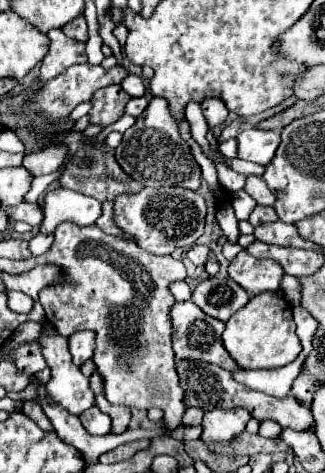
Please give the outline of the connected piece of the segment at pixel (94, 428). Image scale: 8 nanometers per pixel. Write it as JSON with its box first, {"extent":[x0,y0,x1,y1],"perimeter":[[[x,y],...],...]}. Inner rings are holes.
{"extent":[79,405,110,435],"perimeter":[[[94,405],[94,409],[82,411],[79,419],[87,432],[92,435],[104,435],[110,431],[110,417],[106,413],[102,413],[96,405]]]}

